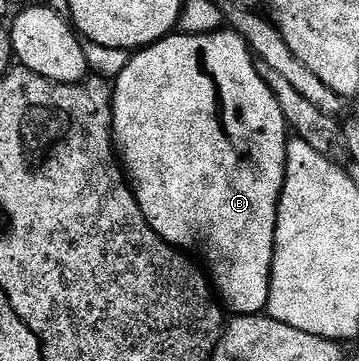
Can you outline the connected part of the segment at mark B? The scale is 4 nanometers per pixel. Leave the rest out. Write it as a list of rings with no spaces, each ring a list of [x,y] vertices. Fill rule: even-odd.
[[[222,28],[212,34],[172,32],[160,42],[155,42],[152,46],[144,46],[128,61],[119,77],[114,79],[111,125],[113,141],[117,147],[121,165],[129,179],[131,189],[135,191],[135,198],[139,202],[141,212],[153,228],[153,232],[157,232],[157,236],[161,236],[170,246],[180,251],[203,250],[204,256],[207,257],[206,269],[209,271],[209,281],[214,293],[218,301],[232,315],[264,313],[271,287],[271,265],[275,255],[275,229],[279,215],[279,201],[283,195],[283,181],[287,175],[289,127],[281,112],[281,104],[277,104],[277,96],[273,96],[269,84],[263,79],[257,59],[247,46],[247,41],[234,30]]]

